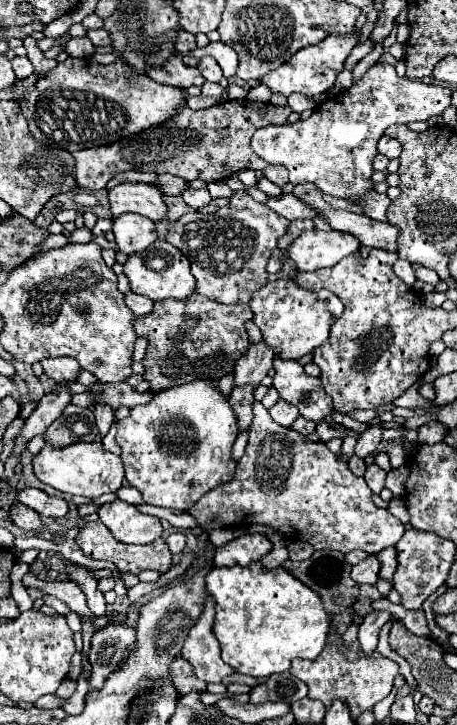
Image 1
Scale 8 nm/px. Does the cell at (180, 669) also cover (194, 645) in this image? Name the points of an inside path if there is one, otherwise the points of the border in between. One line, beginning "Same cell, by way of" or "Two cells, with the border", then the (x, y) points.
Two cells, with the border (180, 655), (184, 659), (186, 659), (186, 661), (188, 661), (190, 665), (192, 665), (194, 675), (198, 679), (205, 681), (207, 684)

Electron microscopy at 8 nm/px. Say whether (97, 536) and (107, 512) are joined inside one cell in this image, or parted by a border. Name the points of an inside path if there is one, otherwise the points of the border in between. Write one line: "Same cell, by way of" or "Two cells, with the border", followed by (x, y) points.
Two cells, with the border (100, 520), (103, 526), (110, 530), (114, 539), (117, 539), (120, 543), (150, 544), (156, 539), (164, 537)

